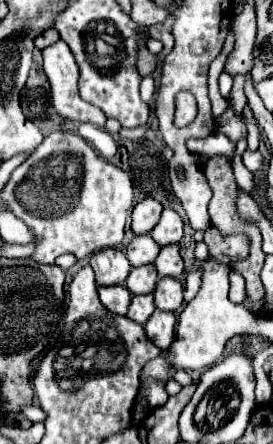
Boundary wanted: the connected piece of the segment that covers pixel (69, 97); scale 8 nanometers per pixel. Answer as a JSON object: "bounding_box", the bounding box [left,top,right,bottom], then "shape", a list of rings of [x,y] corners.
{"bounding_box":[43,40,107,128],"shape":[[[63,40],[43,50],[43,70],[49,78],[53,108],[59,116],[73,122],[91,122],[103,128],[107,120],[105,114],[97,106],[91,106],[79,96],[79,68],[69,46]]]}

